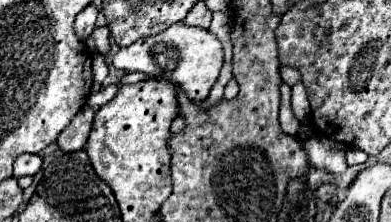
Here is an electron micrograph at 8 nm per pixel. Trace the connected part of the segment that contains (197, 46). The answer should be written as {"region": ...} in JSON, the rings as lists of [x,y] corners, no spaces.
{"region":[[[174,23],[158,35],[138,39],[130,47],[120,47],[112,57],[112,65],[116,69],[148,73],[174,81],[184,89],[186,97],[194,101],[202,101],[208,97],[212,85],[220,75],[222,63],[224,63],[224,55],[218,37],[208,29],[188,27],[184,23]]]}

